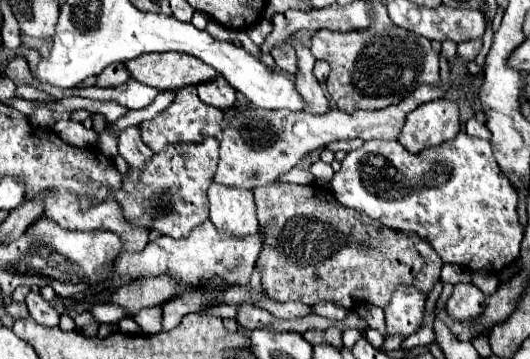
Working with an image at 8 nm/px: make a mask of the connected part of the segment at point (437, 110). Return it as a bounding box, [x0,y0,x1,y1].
[398,99,460,153]

